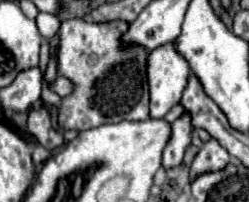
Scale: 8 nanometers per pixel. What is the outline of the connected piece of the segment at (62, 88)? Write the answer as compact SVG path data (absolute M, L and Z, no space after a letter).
M58 75L58 79L50 83L50 89L54 93L58 93L60 97L64 97L64 95L68 95L68 91L72 91L72 83L68 83L68 79L64 79L62 75Z

